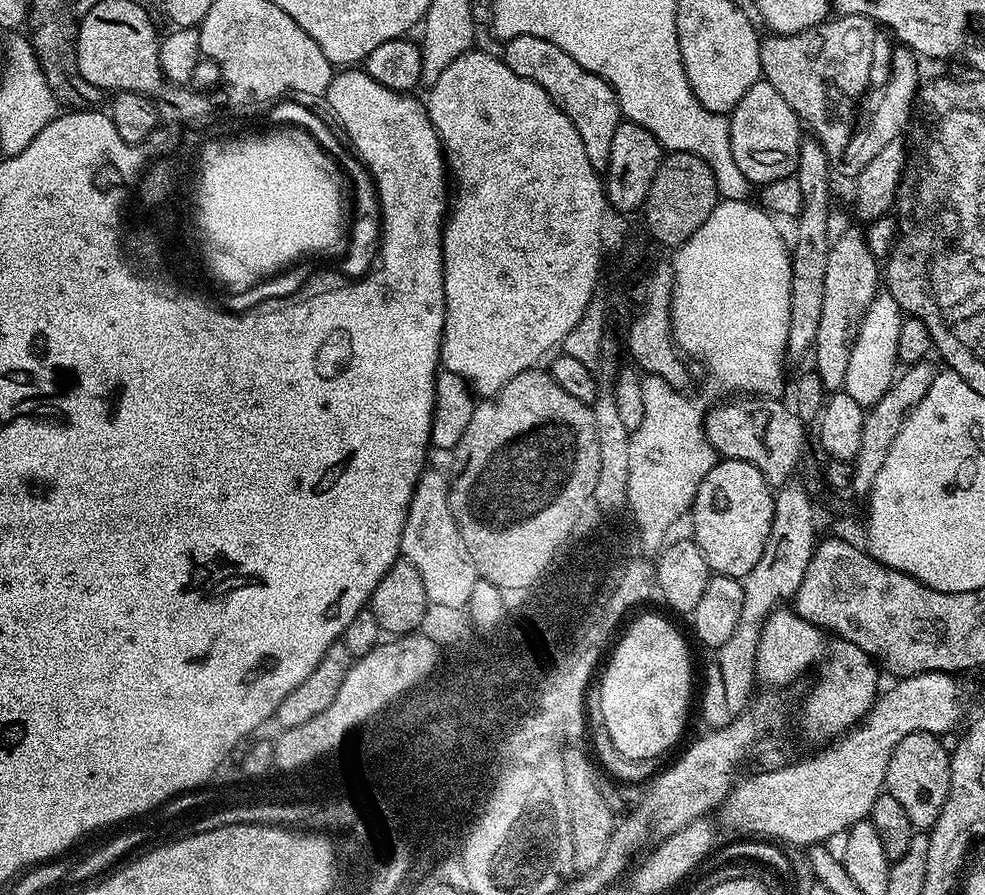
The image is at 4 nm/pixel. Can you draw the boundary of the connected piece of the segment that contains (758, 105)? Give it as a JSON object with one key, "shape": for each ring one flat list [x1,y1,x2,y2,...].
{"shape":[[757,80,746,94,742,94,728,116,728,141,730,154,734,162,738,162,738,170,742,170,749,185,763,186,795,173,802,141,800,128,802,121,790,102,786,102,786,98,782,98,767,80]]}

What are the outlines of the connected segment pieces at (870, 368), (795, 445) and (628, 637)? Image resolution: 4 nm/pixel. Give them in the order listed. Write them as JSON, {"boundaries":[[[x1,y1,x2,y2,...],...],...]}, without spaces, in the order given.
{"boundaries":[[[888,291,877,294,870,302,865,314,855,331,854,339,849,350,849,362,846,365,846,374,843,391,854,398,854,402,865,406,877,404,886,394,886,390,892,385,892,381,898,372,898,330,902,313,898,302]],[[732,398,729,404,720,404,704,417,704,433,710,446,725,460,750,462,764,475,769,485,783,486,793,479,796,467,804,456,805,421,797,418,780,398]],[[640,616,628,629,624,632,624,637,611,649,610,655,607,657,606,663,603,665,604,677,600,680,598,691,600,693,600,709,602,710,602,718,606,722,606,730,610,734,610,742,614,742,614,746,618,750,618,754,622,754,631,760,654,760,663,757,663,752,668,752,680,740,680,735,684,732,684,723,688,720,688,703,693,703,694,692,692,696,692,656,688,653,688,644,680,634,676,634,675,630,668,628,668,624,664,620,655,620,652,616]]]}

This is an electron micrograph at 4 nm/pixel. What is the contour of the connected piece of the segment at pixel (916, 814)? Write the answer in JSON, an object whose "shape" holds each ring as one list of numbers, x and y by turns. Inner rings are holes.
{"shape":[[929,732,910,734,906,738,902,738,902,742,898,742,898,746,894,746,894,754,890,754,890,762,886,766,884,788,902,805,902,810,906,810,906,818,910,818,913,829,916,830,933,828,938,822,938,814,942,814,942,806,946,802,950,790,950,752,940,743,942,743,941,737,931,736]]}

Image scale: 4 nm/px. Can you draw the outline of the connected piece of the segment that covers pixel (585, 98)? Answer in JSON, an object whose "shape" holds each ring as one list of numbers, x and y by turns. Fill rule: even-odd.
{"shape":[[530,36,514,37,503,41,502,59,514,74,532,80,574,122,578,134,582,138,582,146,586,146,586,154,590,158,590,166,601,174,607,173,610,162,610,145,614,142,614,130,622,123,620,104,616,100,614,90,598,74,590,74,590,70,582,70,566,50,558,50,554,42,546,42,546,38]]}

